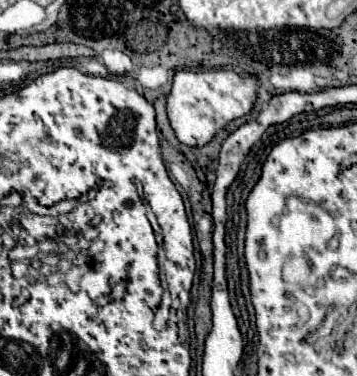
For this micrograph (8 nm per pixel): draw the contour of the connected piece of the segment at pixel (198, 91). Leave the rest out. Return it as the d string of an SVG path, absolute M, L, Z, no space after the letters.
M227 69L207 73L179 71L179 77L175 77L167 97L167 115L177 139L187 147L207 145L229 121L251 113L257 97L257 83L257 73L239 75Z

